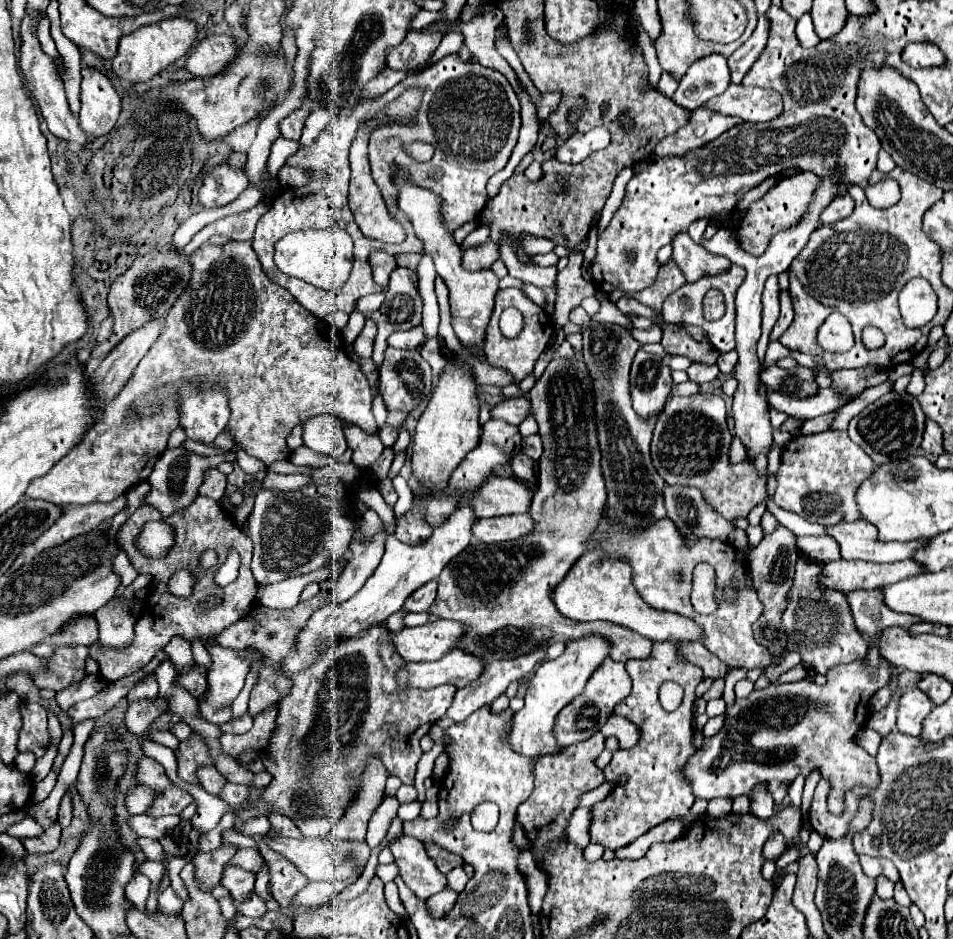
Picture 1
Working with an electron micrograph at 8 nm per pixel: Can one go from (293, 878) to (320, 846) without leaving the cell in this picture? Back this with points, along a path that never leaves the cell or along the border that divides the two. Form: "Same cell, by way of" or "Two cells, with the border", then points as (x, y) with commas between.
Two cells, with the border (266, 836), (267, 845), (270, 845), (271, 849), (283, 854), (283, 857), (287, 857), (289, 861), (292, 861), (293, 865), (305, 875), (308, 882)

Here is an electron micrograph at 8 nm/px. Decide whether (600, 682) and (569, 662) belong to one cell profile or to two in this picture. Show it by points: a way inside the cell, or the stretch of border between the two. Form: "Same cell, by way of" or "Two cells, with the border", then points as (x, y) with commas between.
Two cells, with the border (556, 719), (563, 707), (569, 705), (573, 699), (576, 699), (585, 692), (587, 683), (593, 676), (593, 673), (596, 673), (597, 669), (610, 658)

